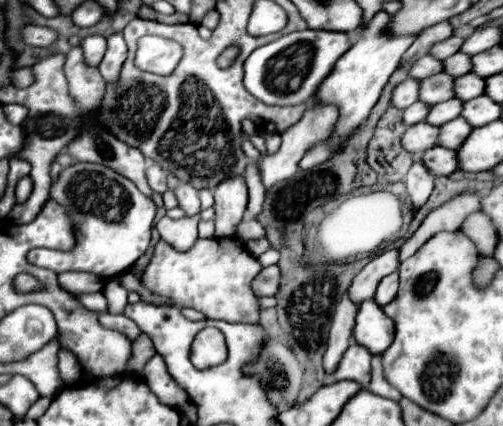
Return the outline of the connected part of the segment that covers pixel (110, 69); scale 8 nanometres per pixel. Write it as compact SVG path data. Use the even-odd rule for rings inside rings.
M111 34L107 38L107 52L103 62L99 64L101 76L107 80L107 84L115 84L121 78L121 68L127 58L127 46L123 40L123 34Z

